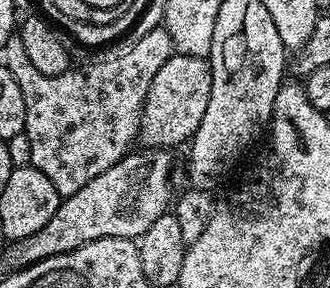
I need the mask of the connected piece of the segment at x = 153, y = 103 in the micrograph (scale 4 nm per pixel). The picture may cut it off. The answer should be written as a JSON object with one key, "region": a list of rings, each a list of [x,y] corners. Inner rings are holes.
{"region":[[[174,53],[155,73],[155,81],[149,83],[149,92],[141,110],[140,142],[149,149],[174,149],[192,140],[203,113],[211,101],[211,68],[206,57],[191,57]]]}

